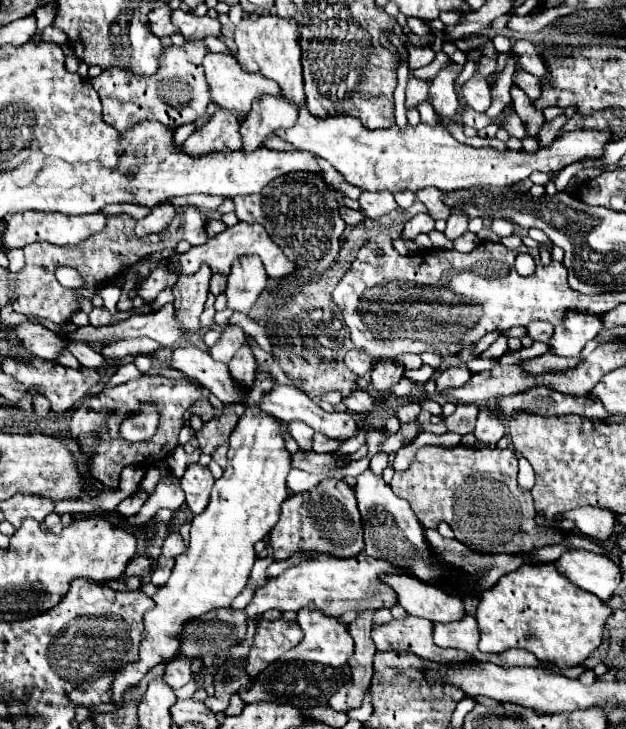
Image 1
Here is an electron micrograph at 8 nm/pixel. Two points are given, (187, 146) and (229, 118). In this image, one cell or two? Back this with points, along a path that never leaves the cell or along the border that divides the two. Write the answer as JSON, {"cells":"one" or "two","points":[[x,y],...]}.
{"cells":"one","points":[[191,146]]}

